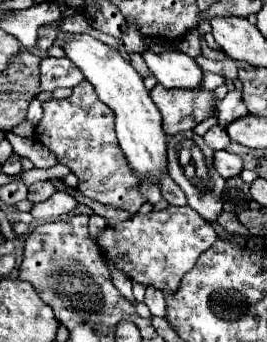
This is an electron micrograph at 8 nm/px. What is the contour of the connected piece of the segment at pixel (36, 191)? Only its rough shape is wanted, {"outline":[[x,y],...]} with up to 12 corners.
{"outline":[[39,181],[29,187],[29,201],[49,199],[55,193],[51,181]]}

